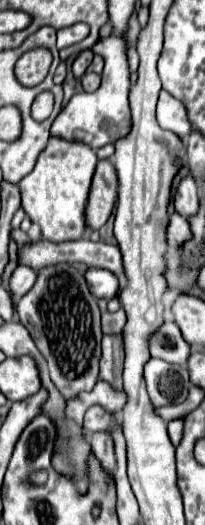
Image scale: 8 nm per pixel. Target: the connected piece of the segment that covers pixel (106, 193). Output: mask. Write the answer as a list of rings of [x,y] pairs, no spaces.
[[[99,160],[91,192],[85,204],[85,222],[89,230],[101,228],[107,218],[111,216],[111,210],[117,200],[117,176],[111,160]]]

